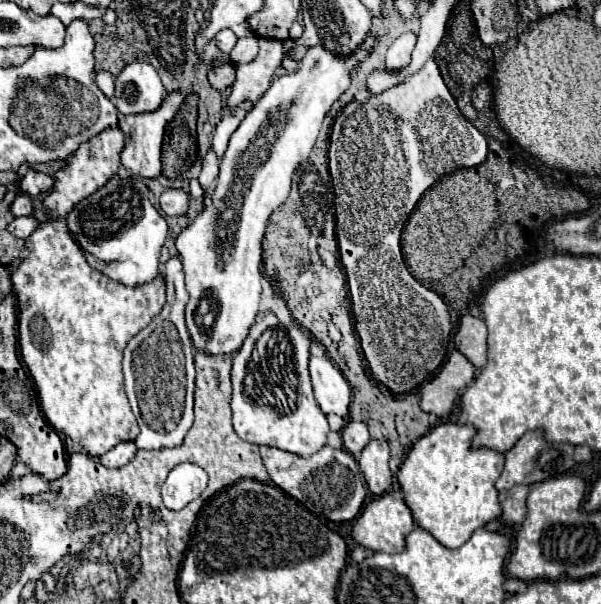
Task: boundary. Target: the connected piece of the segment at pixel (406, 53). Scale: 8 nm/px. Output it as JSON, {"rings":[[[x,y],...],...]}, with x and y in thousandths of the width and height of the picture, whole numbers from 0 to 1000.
{"rings":[[[671,55],[667,61],[661,61],[651,71],[651,78],[644,81],[644,91],[641,91],[644,118],[664,118],[684,104],[684,88],[687,88],[691,68],[694,68],[694,61],[687,55]]]}

